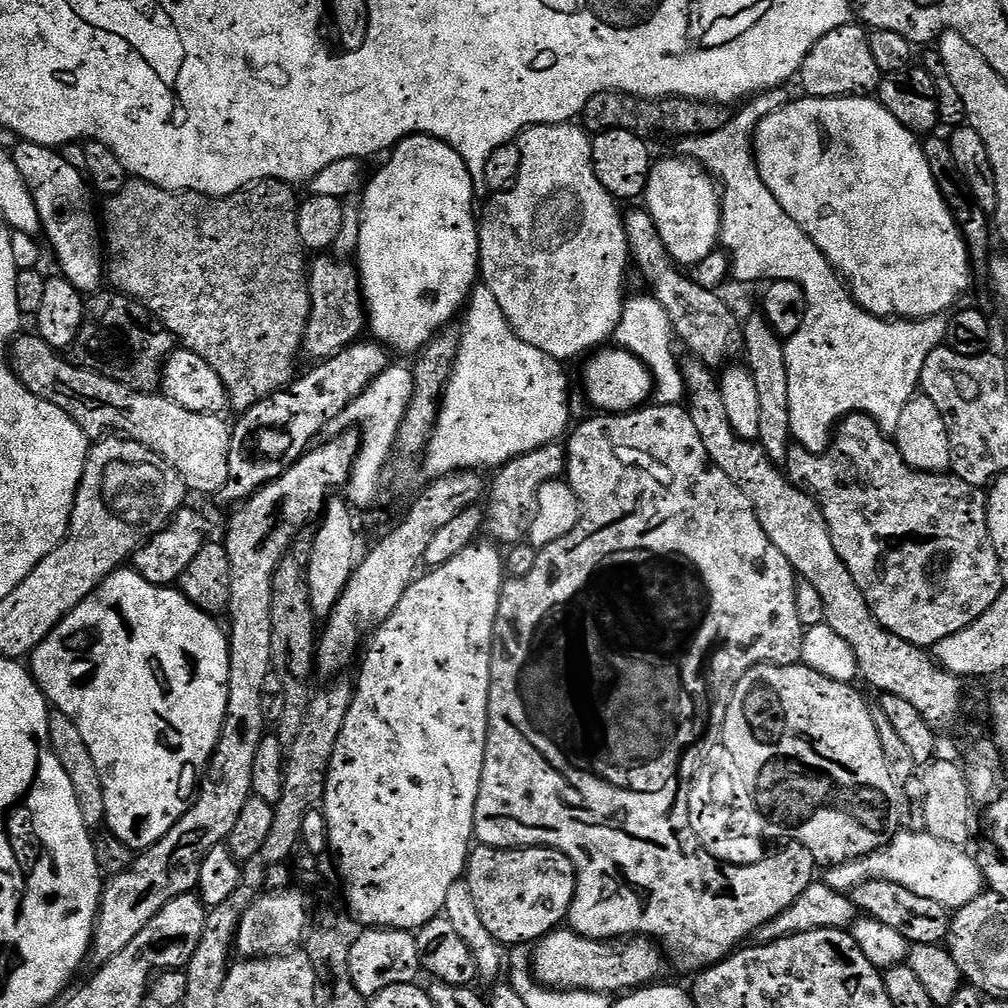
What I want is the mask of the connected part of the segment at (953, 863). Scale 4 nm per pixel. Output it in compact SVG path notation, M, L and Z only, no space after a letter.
M901 830L885 848L879 848L878 851L870 853L869 856L859 856L856 860L851 860L845 864L831 865L825 871L828 873L822 876L822 880L834 890L849 894L858 886L871 880L894 882L898 886L906 886L906 890L914 890L914 894L919 894L921 898L930 898L933 902L946 906L949 910L955 910L974 902L974 898L978 898L986 888L984 875L977 857L975 855L967 856L964 851L965 849L961 845L942 842L942 838L934 838L927 830L923 832Z

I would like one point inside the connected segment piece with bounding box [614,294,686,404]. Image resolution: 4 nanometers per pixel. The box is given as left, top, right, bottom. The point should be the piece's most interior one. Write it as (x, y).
(645, 329)

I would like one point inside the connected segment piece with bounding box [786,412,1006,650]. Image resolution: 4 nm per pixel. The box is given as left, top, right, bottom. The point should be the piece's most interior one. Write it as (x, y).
(917, 544)

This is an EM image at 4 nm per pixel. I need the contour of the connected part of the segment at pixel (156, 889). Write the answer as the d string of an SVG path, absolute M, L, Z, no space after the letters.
M344 430L341 436L336 436L333 440L328 440L324 445L313 447L311 450L304 453L298 462L294 462L294 466L290 466L290 470L286 470L276 480L271 480L270 483L264 487L259 488L250 499L244 501L235 509L236 512L232 516L232 521L228 524L228 537L222 540L224 549L228 552L230 558L230 574L232 575L232 607L230 609L230 617L232 616L232 628L230 627L230 647L232 650L232 657L230 658L230 686L228 687L228 717L224 719L224 725L220 731L220 740L216 743L216 750L212 754L212 759L208 762L208 767L203 773L202 779L198 785L198 791L194 797L194 803L189 808L188 813L173 826L172 829L162 837L154 846L143 849L135 857L133 864L125 870L124 873L118 873L113 875L111 879L105 883L104 896L100 900L100 917L96 920L96 933L92 936L92 950L90 953L90 960L93 965L99 966L110 962L110 958L117 956L121 950L126 950L126 946L130 946L130 942L134 942L134 938L138 938L138 934L142 934L142 930L146 930L146 926L152 919L158 914L158 910L162 910L162 906L166 906L169 902L174 902L174 898L178 898L182 894L187 892L195 893L197 891L200 875L202 874L202 862L206 858L206 854L210 854L210 850L214 850L214 846L225 843L228 839L228 835L234 830L234 825L238 822L238 818L242 815L242 810L246 807L246 802L252 797L252 783L254 782L254 758L258 755L258 746L262 746L264 737L266 735L266 721L265 721L265 705L266 705L266 689L268 681L273 675L274 669L272 667L272 639L274 638L274 618L272 617L272 611L274 610L274 580L276 578L276 571L278 570L282 561L289 555L288 547L296 540L296 535L307 526L308 520L315 521L317 517L323 513L330 497L333 495L332 488L340 488L349 483L352 479L352 473L356 462L356 454L360 450L361 437L357 435L355 431Z

